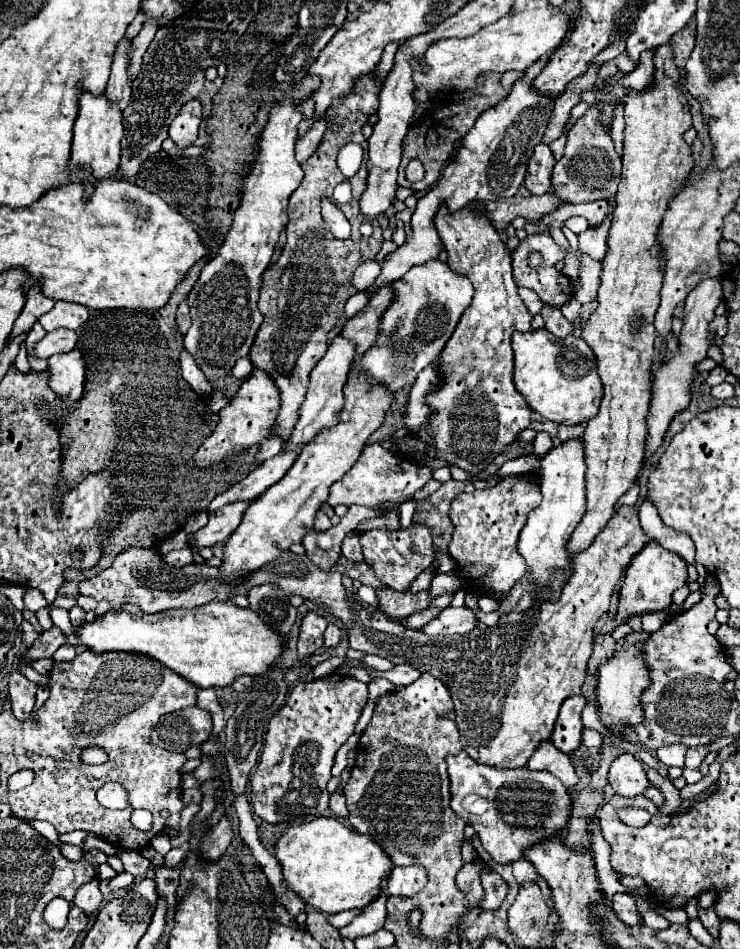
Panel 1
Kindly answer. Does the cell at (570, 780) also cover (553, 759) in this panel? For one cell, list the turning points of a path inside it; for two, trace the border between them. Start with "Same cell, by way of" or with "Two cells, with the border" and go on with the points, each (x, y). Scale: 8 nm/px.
Same cell, by way of (565, 769)

